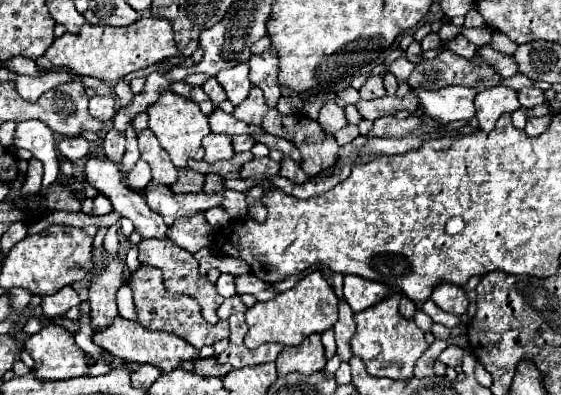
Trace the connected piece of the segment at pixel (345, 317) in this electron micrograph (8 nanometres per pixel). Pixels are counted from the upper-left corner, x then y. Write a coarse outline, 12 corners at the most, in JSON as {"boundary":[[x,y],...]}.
{"boundary":[[344,300],[338,303],[334,325],[338,355],[352,357],[350,337],[356,331],[352,309]]}

